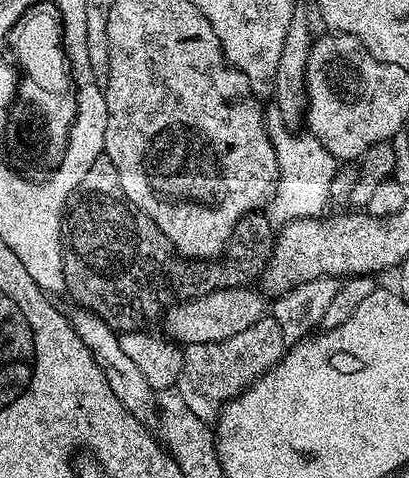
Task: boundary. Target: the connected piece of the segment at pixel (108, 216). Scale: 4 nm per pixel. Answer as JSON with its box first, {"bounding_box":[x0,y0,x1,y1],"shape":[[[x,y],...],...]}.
{"bounding_box":[61,155,277,334],"shape":[[[102,155],[97,158],[97,162],[93,162],[93,166],[89,166],[89,174],[81,178],[81,186],[77,186],[77,190],[68,201],[61,235],[66,295],[71,295],[79,303],[76,305],[80,309],[97,313],[114,332],[122,334],[146,329],[146,324],[150,320],[155,320],[158,316],[160,319],[168,307],[176,302],[215,292],[218,288],[254,285],[262,277],[267,263],[271,261],[277,228],[262,211],[251,212],[245,218],[241,218],[241,222],[237,222],[227,251],[218,262],[195,262],[187,266],[191,268],[183,268],[178,272],[177,269],[171,268],[175,260],[177,261],[177,256],[165,234],[148,216],[127,200],[113,162],[109,162],[109,158]]]}

